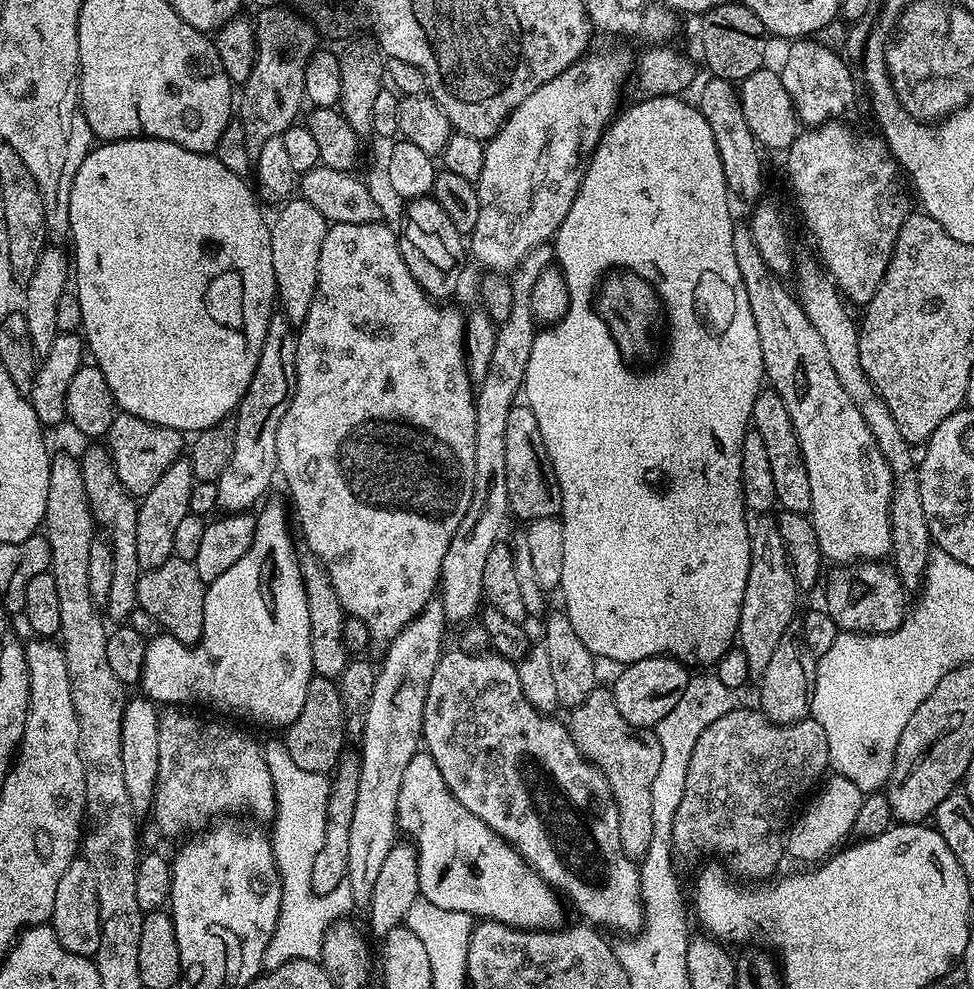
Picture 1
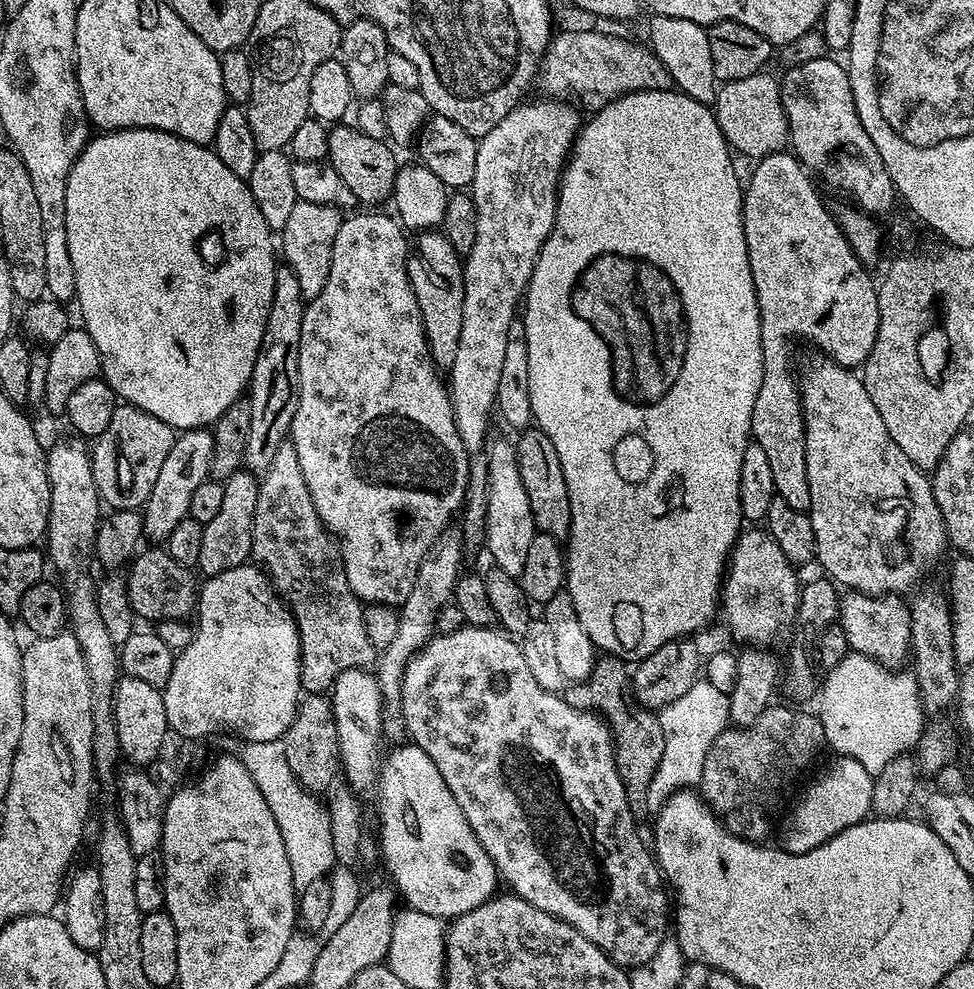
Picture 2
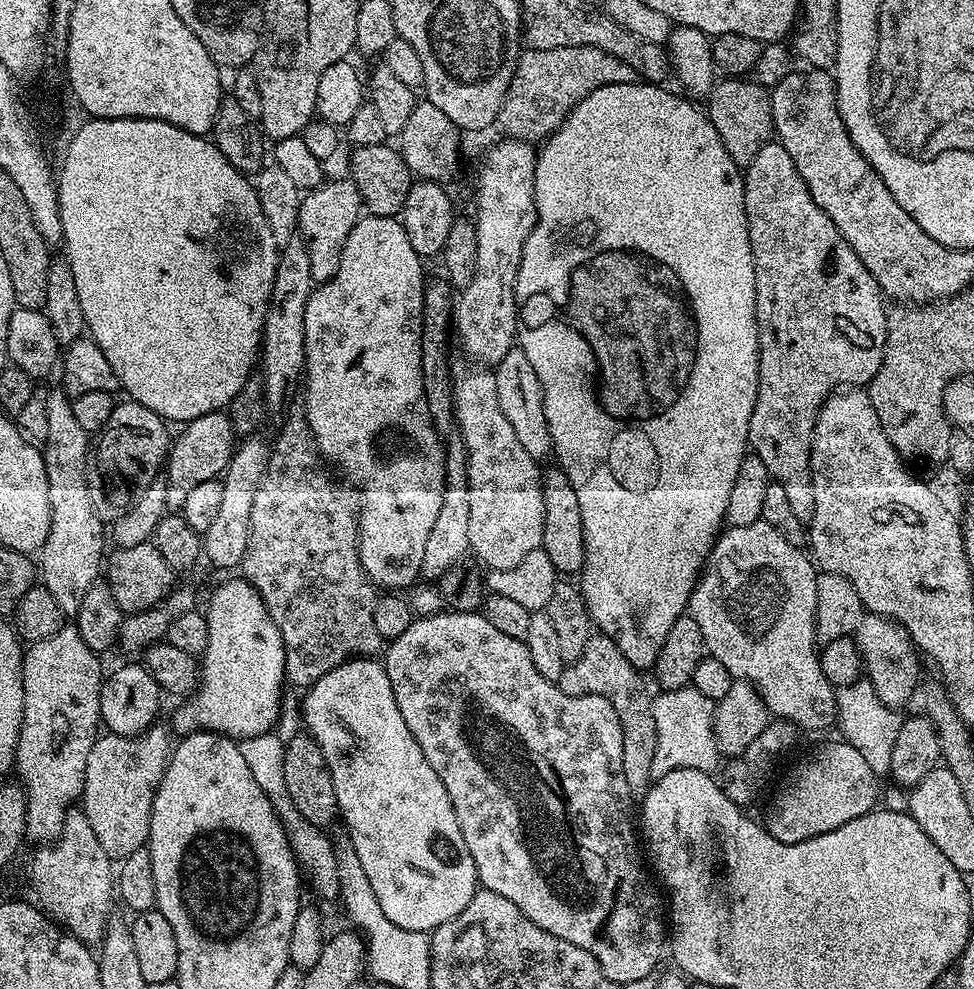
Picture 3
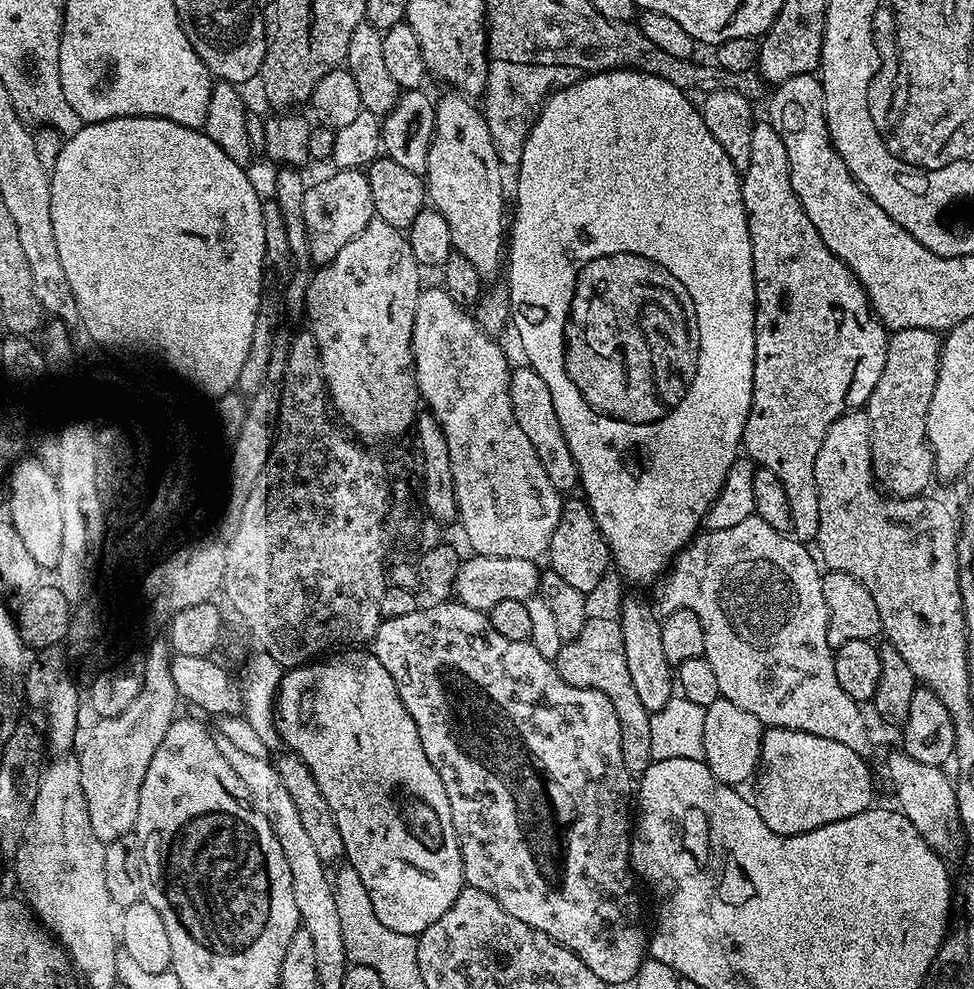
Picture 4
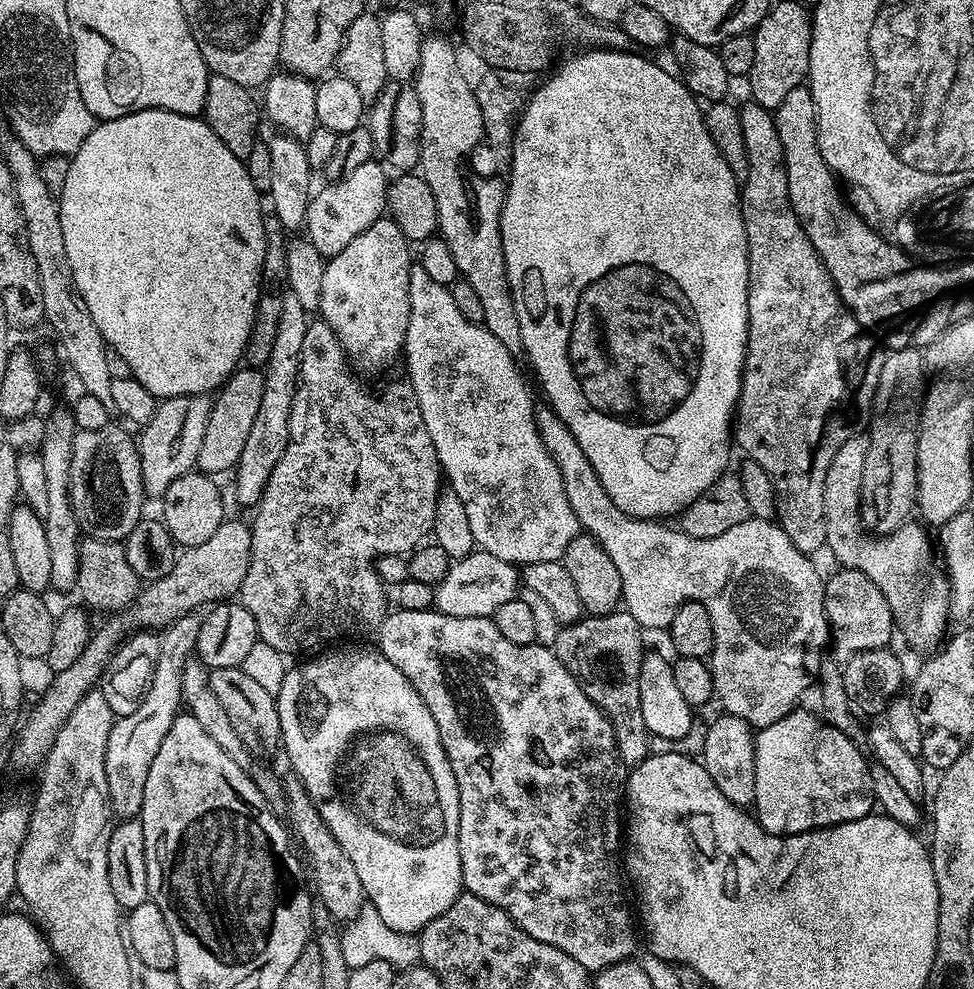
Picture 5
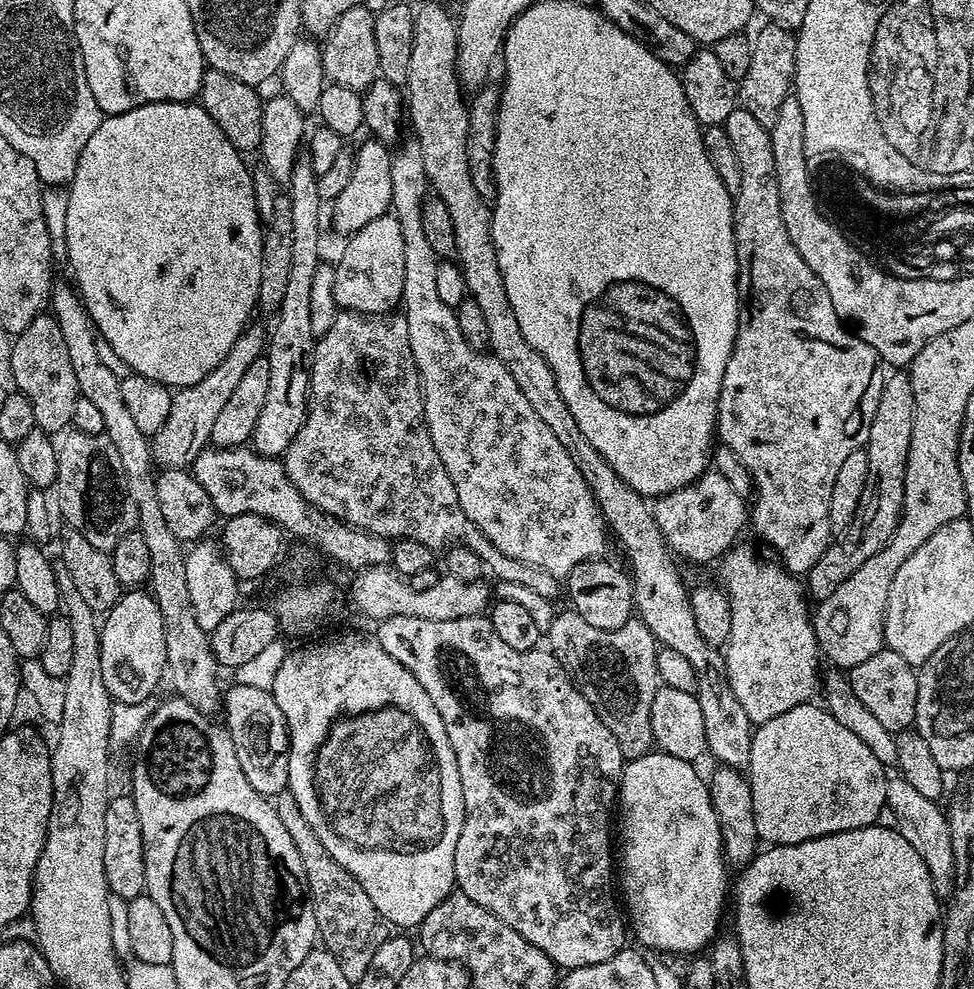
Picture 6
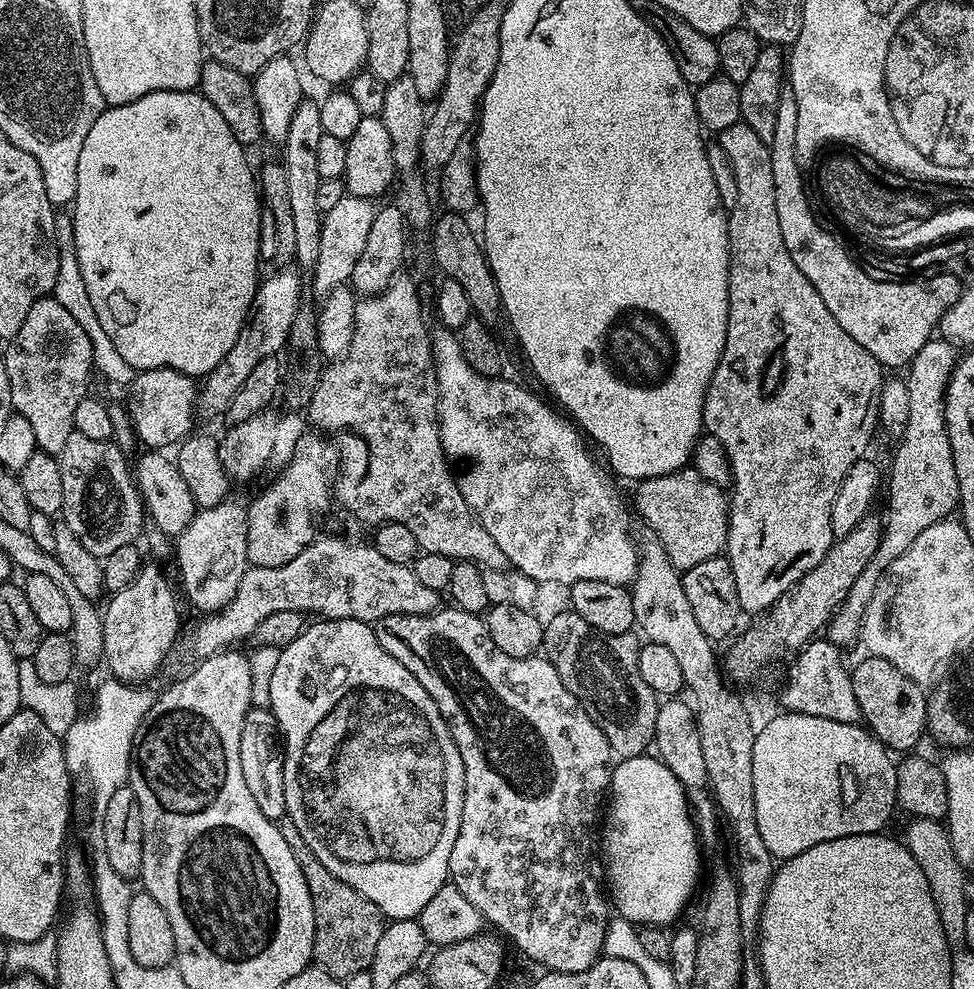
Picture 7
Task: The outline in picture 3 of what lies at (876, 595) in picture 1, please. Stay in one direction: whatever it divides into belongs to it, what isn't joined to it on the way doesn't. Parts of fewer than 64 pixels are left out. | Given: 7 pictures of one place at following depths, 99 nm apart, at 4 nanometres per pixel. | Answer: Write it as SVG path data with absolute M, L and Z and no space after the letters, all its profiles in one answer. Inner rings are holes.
M864 614L859 620L860 625L854 631L854 639L864 659L866 680L872 684L874 693L886 707L903 709L903 704L912 695L917 695L916 687L920 684L920 664L922 665L910 634L898 622L885 616Z

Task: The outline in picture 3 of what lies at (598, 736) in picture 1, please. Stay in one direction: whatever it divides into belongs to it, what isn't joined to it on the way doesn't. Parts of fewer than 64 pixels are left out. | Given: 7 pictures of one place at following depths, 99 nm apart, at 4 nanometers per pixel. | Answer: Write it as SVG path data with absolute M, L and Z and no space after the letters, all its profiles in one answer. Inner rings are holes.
M593 634L586 642L586 650L582 650L576 660L565 663L558 681L566 694L601 696L614 706L622 726L622 770L626 774L626 786L630 786L634 798L643 798L654 783L654 746L658 742L652 709L653 693L648 692L640 676L643 676L641 669L634 667L609 636Z

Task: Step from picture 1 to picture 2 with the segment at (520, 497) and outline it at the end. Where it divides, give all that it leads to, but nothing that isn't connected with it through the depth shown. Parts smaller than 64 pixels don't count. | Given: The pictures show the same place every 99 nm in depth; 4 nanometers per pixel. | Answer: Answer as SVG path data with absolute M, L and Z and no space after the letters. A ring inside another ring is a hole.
M529 426L519 433L520 440L515 441L516 457L520 463L522 482L530 498L530 510L534 514L537 533L557 538L567 537L571 528L570 498L566 490L566 478L562 478L562 466L558 462L558 453L554 451L554 442L541 428Z

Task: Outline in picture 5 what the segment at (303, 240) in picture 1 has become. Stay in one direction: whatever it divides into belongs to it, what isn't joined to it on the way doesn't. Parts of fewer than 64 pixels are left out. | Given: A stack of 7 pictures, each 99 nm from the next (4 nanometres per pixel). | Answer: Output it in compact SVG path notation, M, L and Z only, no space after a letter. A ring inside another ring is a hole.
M373 158L362 162L346 178L325 183L325 188L315 193L306 210L306 239L312 243L314 250L325 258L337 256L366 226L374 226L376 220L385 215L388 206L388 185L390 176L385 165Z

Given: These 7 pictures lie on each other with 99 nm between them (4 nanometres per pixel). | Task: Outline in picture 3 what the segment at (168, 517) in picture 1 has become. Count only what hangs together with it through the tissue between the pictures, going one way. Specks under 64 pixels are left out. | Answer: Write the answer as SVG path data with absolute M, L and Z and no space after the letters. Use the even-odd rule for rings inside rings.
M224 410L202 414L187 421L181 428L184 429L177 436L175 433L171 441L166 461L166 498L172 510L180 509L182 502L186 502L186 494L190 494L190 489L198 486L198 482L210 482L223 477L238 443L236 431Z

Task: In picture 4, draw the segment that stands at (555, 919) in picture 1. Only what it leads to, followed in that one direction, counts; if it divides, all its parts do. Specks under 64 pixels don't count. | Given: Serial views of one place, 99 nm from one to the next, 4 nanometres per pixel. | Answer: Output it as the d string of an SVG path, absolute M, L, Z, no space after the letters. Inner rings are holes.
M344 650L331 658L306 664L302 668L291 669L283 677L283 683L278 691L278 724L282 729L283 743L295 755L307 762L323 790L324 797L330 802L338 828L342 830L347 863L352 865L362 878L362 883L369 891L370 899L374 904L374 912L382 922L382 926L389 927L398 934L419 937L420 933L426 930L426 926L430 926L430 922L438 922L438 918L442 918L442 914L446 914L446 910L454 906L458 894L466 887L464 862L460 853L458 834L454 830L454 814L450 810L450 798L446 794L446 786L438 770L434 770L430 758L426 756L418 726L406 710L404 703L401 702L394 678L390 678L386 666L382 666L382 662L378 662L378 658L368 650Z

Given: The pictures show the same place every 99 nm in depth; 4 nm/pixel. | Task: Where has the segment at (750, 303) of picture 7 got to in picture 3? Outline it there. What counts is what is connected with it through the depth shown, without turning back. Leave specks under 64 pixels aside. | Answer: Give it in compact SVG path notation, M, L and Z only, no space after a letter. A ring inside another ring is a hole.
M779 142L764 144L744 172L744 205L754 262L760 339L760 381L754 414L750 414L748 442L754 455L766 462L769 477L786 490L794 515L808 526L814 518L812 439L820 408L837 389L867 386L878 374L878 366L884 361L890 312L884 309L886 297L874 274L862 266L862 258L854 254L850 242L838 234L834 222L810 198L802 174L798 174L790 154Z

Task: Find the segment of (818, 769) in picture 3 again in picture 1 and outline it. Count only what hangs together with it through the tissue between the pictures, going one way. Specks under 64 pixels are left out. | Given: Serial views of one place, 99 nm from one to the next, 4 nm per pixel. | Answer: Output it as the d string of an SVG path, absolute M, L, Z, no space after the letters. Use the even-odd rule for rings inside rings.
M839 774L829 775L819 785L815 795L803 805L803 808L805 807L804 813L801 816L799 813L791 821L786 832L787 855L808 864L804 866L812 866L817 862L827 860L845 843L843 840L847 836L853 835L854 818L858 818L858 810L862 810L865 795L864 791L859 789L850 779Z

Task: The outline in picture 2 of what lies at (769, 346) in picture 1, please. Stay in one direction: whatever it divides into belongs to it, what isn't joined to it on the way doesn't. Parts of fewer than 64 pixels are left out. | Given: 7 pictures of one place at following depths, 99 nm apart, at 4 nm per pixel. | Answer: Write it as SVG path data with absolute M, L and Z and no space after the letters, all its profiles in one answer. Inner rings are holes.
M812 354L804 365L798 368L798 387L800 390L800 409L804 412L804 437L806 438L806 478L810 482L810 515L814 526L814 542L816 543L815 563L824 567L823 575L831 578L837 585L853 592L861 592L867 596L886 596L889 594L907 593L907 588L915 589L925 579L924 571L932 568L940 560L944 548L949 543L944 529L942 514L939 512L938 502L932 493L932 481L919 468L902 454L890 438L890 430L882 423L874 402L870 402L870 394L866 394L863 379L853 369L844 368L837 360L829 360L823 354Z

